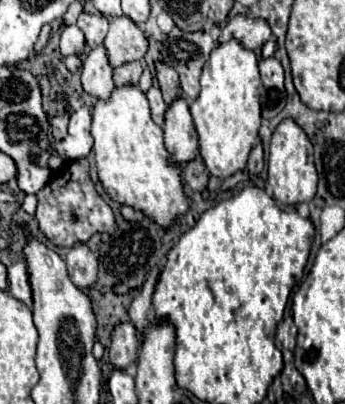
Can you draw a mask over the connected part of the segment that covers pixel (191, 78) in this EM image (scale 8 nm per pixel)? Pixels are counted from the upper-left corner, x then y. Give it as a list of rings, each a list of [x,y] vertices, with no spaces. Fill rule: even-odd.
[[[178,27],[160,45],[162,61],[178,71],[180,87],[188,99],[198,97],[200,73],[214,47],[216,41],[208,33],[184,33]]]

